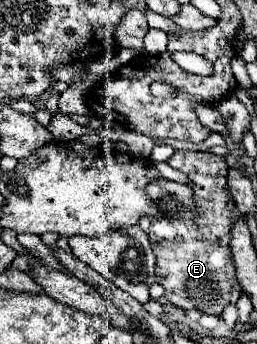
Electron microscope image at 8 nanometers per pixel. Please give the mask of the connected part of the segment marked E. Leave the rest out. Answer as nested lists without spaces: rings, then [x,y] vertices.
[[[175,150],[167,160],[171,168],[185,172],[195,190],[197,210],[187,212],[181,218],[181,208],[171,206],[163,200],[163,210],[171,218],[141,218],[139,226],[145,230],[157,264],[155,282],[165,288],[165,298],[181,310],[201,310],[203,314],[221,316],[225,306],[235,304],[241,296],[241,286],[235,274],[235,264],[231,256],[231,228],[233,220],[241,214],[237,208],[229,208],[227,194],[227,162],[223,156],[211,152],[185,152]]]

